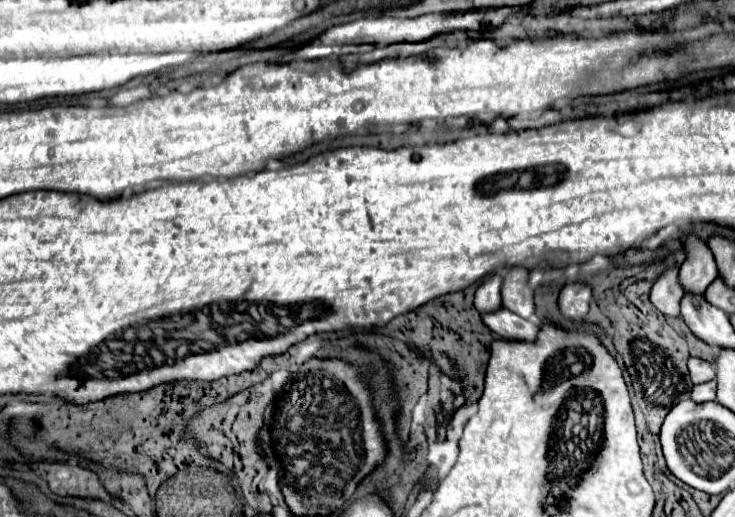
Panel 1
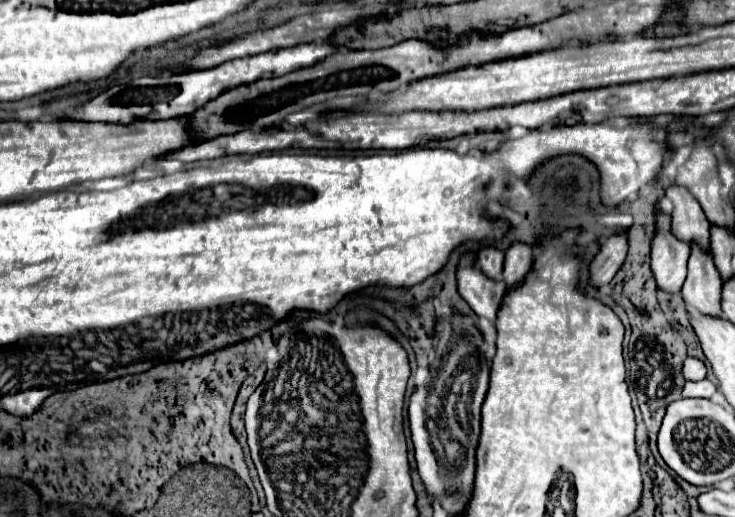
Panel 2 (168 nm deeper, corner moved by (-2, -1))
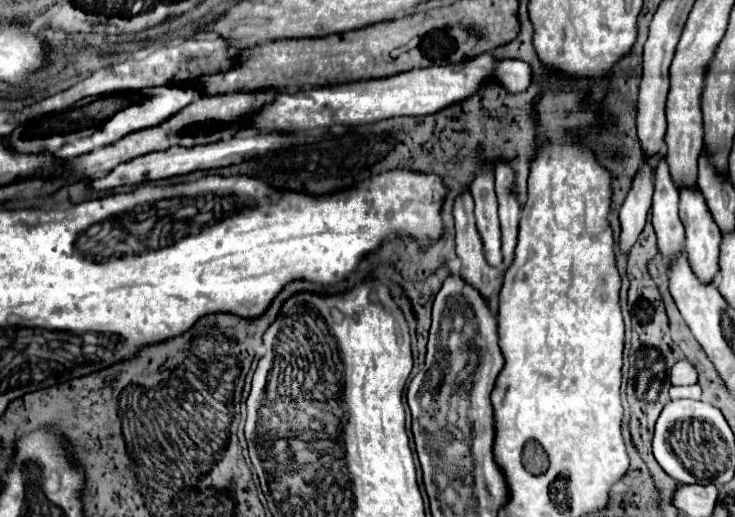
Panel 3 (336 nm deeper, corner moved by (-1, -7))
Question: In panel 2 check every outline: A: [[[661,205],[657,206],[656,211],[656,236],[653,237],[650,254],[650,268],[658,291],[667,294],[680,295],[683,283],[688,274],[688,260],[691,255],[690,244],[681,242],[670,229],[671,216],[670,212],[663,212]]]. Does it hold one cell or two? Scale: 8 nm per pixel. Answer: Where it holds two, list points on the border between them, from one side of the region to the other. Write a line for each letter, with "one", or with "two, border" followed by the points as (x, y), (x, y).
A: one

